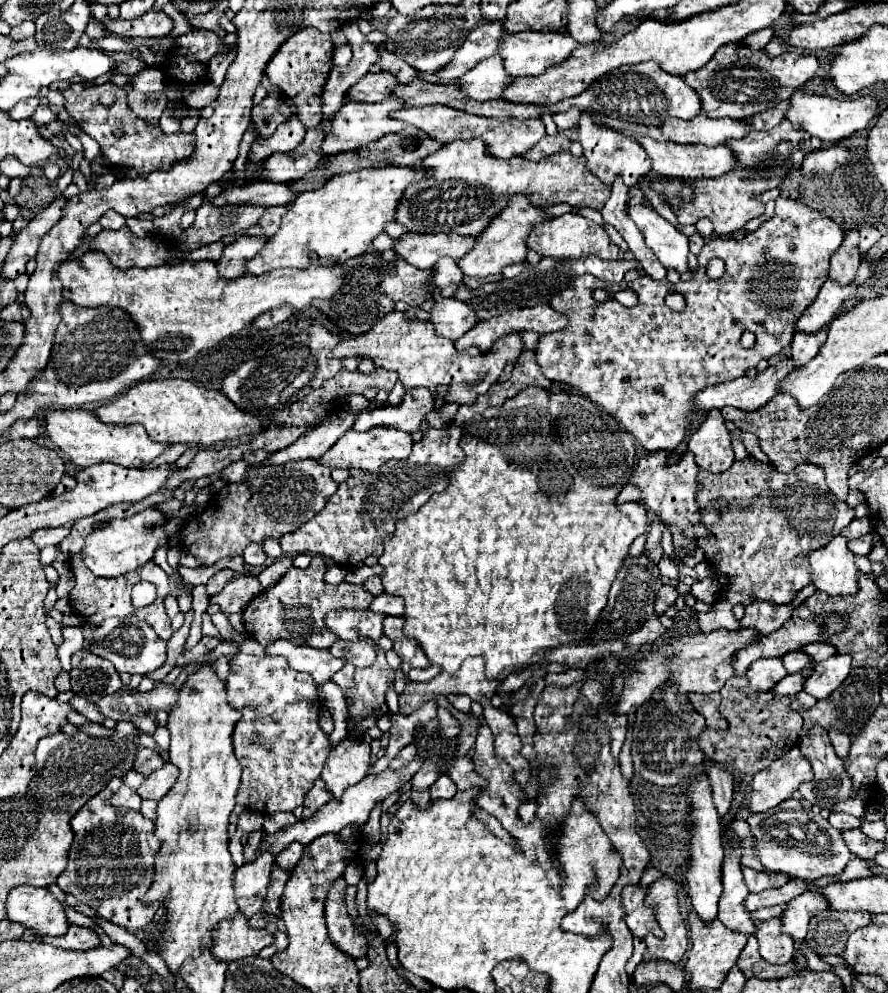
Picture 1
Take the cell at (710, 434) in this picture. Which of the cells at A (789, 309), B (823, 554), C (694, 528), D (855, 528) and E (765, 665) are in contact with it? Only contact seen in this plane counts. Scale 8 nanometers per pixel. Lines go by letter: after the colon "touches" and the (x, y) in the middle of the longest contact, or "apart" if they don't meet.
A: touches (700, 423)
B: apart
C: touches (694, 459)
D: apart
E: apart

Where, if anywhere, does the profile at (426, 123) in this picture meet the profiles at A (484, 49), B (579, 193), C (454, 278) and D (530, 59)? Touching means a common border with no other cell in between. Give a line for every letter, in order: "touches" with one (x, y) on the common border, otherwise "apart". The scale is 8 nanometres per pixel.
A: apart
B: touches (486, 146)
C: apart
D: apart

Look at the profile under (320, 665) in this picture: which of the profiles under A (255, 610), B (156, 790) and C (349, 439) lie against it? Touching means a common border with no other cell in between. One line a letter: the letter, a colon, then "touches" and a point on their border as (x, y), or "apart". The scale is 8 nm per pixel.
A: touches (296, 644)
B: apart
C: apart

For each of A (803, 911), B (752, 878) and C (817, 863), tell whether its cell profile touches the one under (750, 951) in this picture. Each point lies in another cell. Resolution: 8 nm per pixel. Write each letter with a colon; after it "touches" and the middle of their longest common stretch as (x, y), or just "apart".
A: apart
B: apart
C: apart

